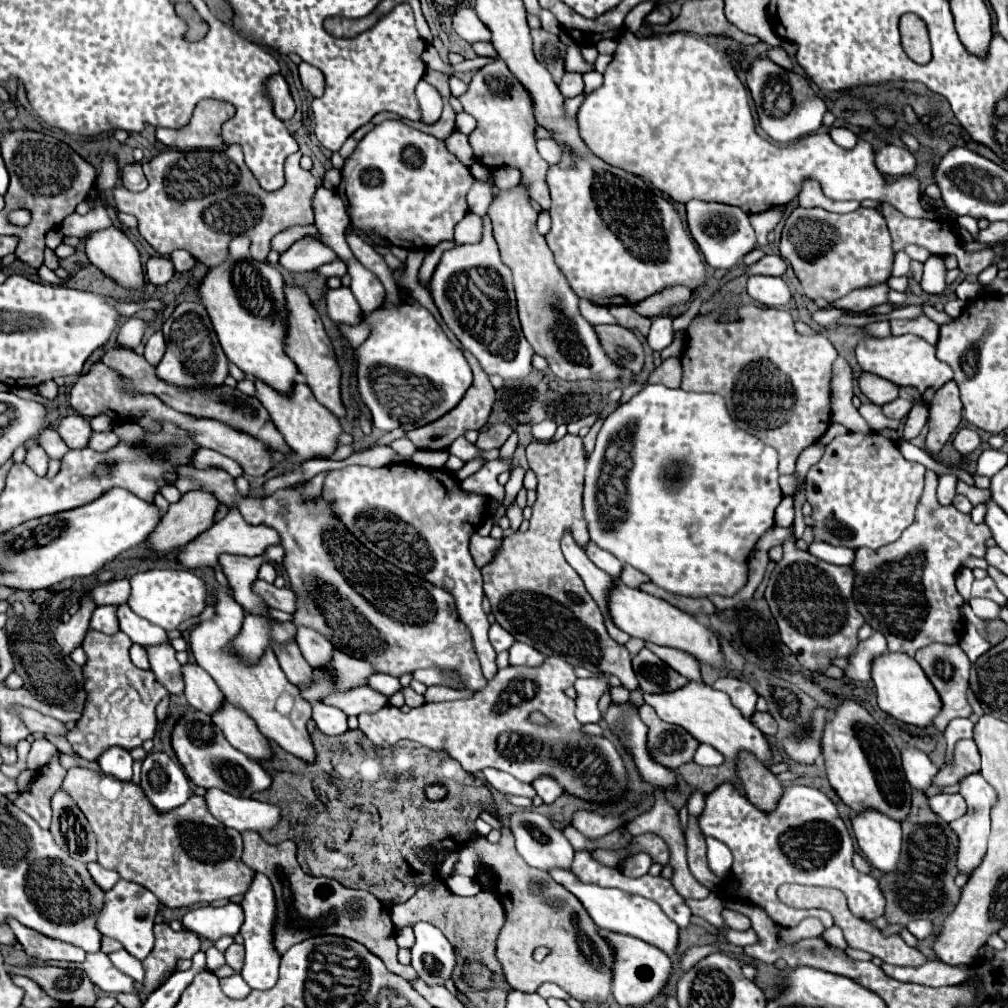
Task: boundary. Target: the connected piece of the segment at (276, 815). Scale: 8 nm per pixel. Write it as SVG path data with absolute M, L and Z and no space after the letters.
M208 788L204 800L216 820L238 832L270 830L280 820L280 808L252 798L238 798L218 788Z

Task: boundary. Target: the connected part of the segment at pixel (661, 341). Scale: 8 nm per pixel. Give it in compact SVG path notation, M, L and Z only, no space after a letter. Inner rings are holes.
M658 316L652 320L652 328L648 334L648 346L656 352L662 352L666 346L672 344L672 320L666 316Z

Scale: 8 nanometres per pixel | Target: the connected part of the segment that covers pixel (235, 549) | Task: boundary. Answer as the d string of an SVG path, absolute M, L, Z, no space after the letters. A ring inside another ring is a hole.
M230 508L230 512L226 514L226 518L222 518L220 522L216 522L210 530L202 532L196 540L192 540L190 544L186 544L180 554L178 560L180 564L184 564L186 568L198 568L198 566L210 566L216 568L216 560L220 554L228 552L228 554L240 554L240 556L260 556L266 552L266 548L270 546L278 546L280 544L280 536L278 532L268 526L252 526L248 524L240 512L236 508Z

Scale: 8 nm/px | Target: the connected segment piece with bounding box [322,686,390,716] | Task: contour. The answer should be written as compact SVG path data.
M354 688L354 690L346 690L346 692L334 692L330 694L326 700L326 704L338 706L340 710L344 710L348 716L360 716L362 712L376 712L382 706L388 706L388 696L380 694L374 688Z

